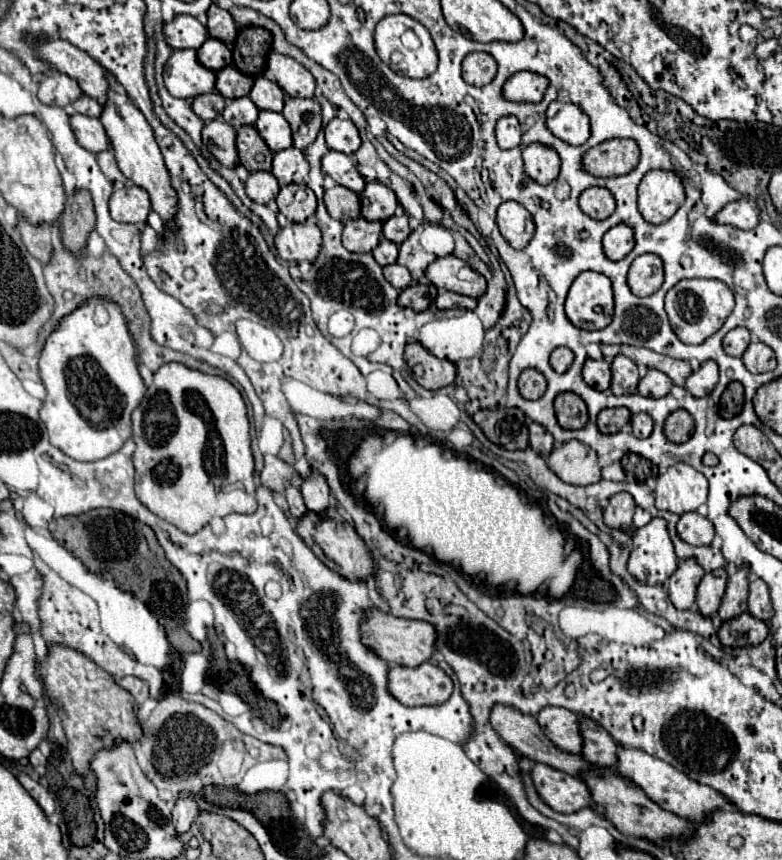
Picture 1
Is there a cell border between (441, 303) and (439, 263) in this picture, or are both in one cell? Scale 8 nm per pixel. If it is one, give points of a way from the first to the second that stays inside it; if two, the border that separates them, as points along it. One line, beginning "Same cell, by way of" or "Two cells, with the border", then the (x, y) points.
Two cells, with the border (438, 291), (449, 290), (452, 292), (457, 292), (458, 294), (463, 294), (464, 296), (470, 296), (470, 298), (475, 298), (478, 300)

